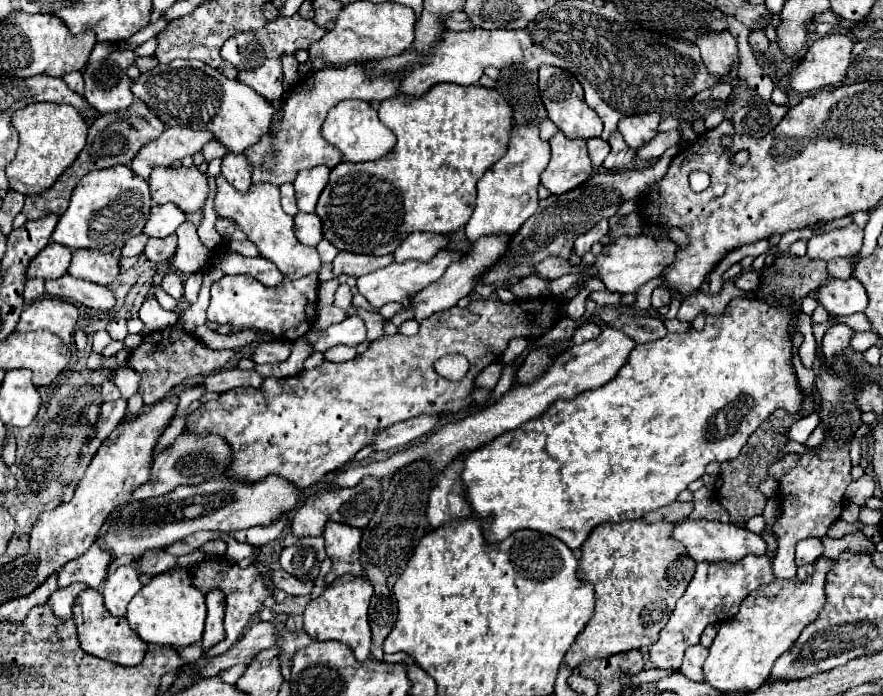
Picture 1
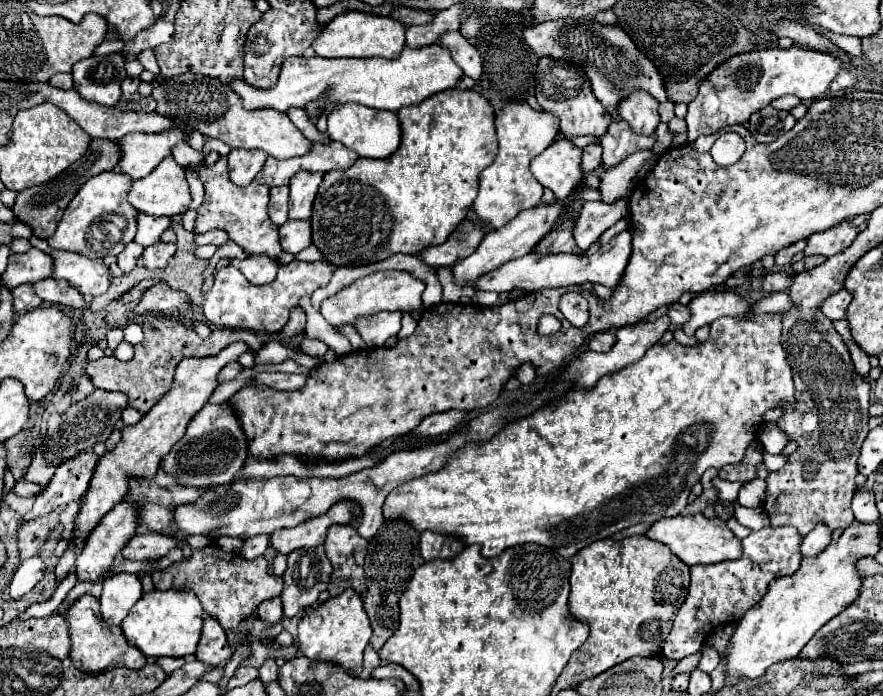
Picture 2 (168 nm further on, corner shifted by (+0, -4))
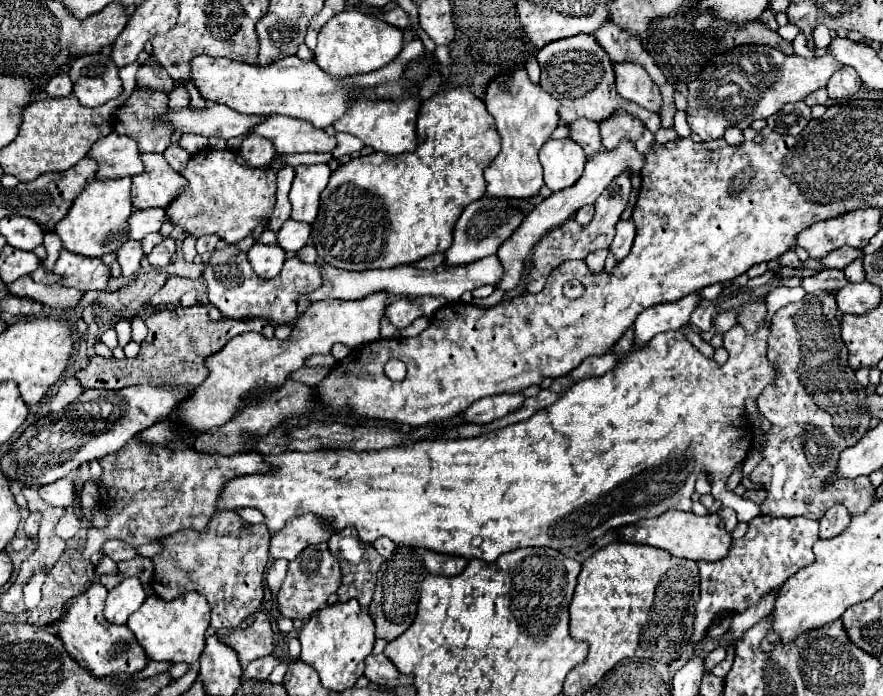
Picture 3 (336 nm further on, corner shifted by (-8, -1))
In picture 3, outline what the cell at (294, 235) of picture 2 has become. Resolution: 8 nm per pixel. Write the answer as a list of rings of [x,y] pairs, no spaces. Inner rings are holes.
[[[288,219],[282,229],[278,231],[278,243],[284,251],[288,253],[296,253],[300,251],[308,239],[310,239],[310,231],[312,227],[308,223],[302,223],[302,221],[294,221],[294,219]]]

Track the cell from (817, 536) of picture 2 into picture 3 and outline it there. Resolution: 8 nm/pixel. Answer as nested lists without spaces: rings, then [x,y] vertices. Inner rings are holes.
[[[840,505],[828,509],[826,515],[820,519],[820,539],[832,539],[840,535],[848,527],[850,519],[852,517],[848,515],[848,511]]]

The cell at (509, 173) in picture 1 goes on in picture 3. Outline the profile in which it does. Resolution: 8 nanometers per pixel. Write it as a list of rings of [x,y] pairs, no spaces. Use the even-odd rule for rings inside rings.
[[[524,69],[502,75],[488,85],[486,109],[496,121],[496,129],[502,137],[502,151],[486,167],[486,191],[498,199],[532,199],[544,187],[542,165],[538,161],[540,147],[550,139],[552,131],[560,123],[560,101],[550,97],[542,87],[530,83]]]

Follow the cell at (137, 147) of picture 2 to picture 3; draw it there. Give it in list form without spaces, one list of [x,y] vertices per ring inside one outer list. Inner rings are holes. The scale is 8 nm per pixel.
[[[114,131],[98,139],[88,157],[98,161],[98,179],[118,179],[144,171],[136,139],[128,135],[118,135]]]

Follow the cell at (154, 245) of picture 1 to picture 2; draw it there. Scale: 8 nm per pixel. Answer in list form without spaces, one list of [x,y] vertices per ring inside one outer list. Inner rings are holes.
[[[156,242],[156,246],[144,248],[142,264],[144,264],[146,268],[166,268],[166,264],[168,264],[168,260],[174,256],[174,252],[176,252],[176,244]]]

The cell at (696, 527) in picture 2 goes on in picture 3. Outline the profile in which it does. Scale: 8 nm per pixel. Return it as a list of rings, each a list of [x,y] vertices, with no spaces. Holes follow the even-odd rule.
[[[666,511],[654,519],[642,519],[630,527],[620,529],[620,539],[628,543],[644,543],[650,547],[660,547],[670,551],[676,557],[692,559],[692,561],[720,561],[732,549],[734,537],[724,529],[724,521],[718,513],[710,513],[706,517],[698,517],[692,511]]]

